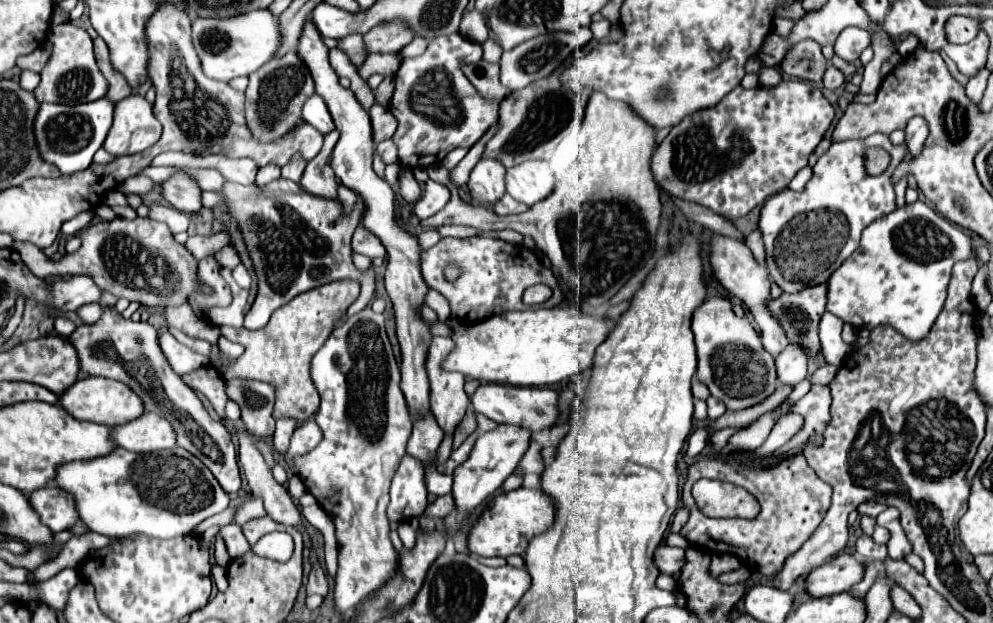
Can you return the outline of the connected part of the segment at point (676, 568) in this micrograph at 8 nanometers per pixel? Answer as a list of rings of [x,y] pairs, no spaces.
[[[660,545],[656,555],[654,555],[654,563],[660,569],[660,573],[678,577],[682,571],[682,565],[686,563],[686,551],[678,549],[678,547],[668,547],[668,545]]]

